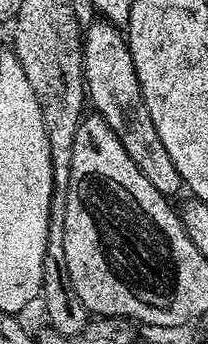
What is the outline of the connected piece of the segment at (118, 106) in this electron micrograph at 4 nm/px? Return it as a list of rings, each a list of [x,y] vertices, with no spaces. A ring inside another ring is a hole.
[[[102,18],[95,19],[90,28],[86,27],[83,32],[83,43],[81,46],[81,61],[85,67],[85,90],[88,103],[92,111],[98,116],[102,116],[115,130],[115,138],[123,142],[123,150],[131,157],[131,162],[143,170],[143,175],[147,177],[147,182],[155,186],[164,196],[176,197],[177,191],[182,191],[181,175],[179,170],[175,170],[175,162],[171,162],[171,154],[167,154],[163,141],[159,139],[159,130],[155,130],[155,122],[151,122],[151,114],[147,114],[147,102],[143,102],[143,94],[139,86],[139,74],[135,74],[135,58],[131,58],[128,39],[123,35],[122,29]]]

